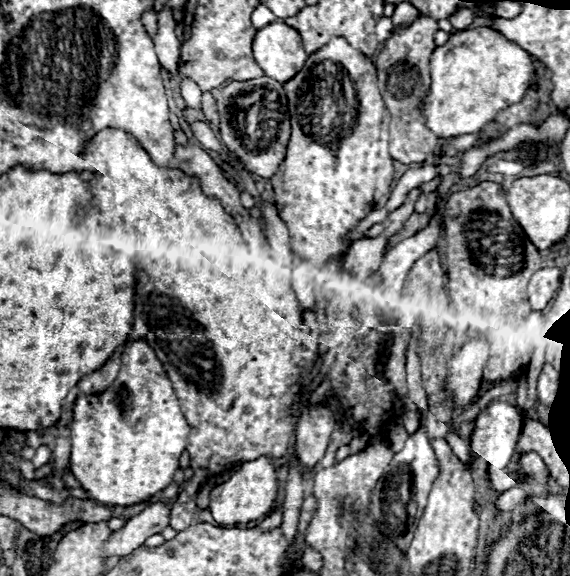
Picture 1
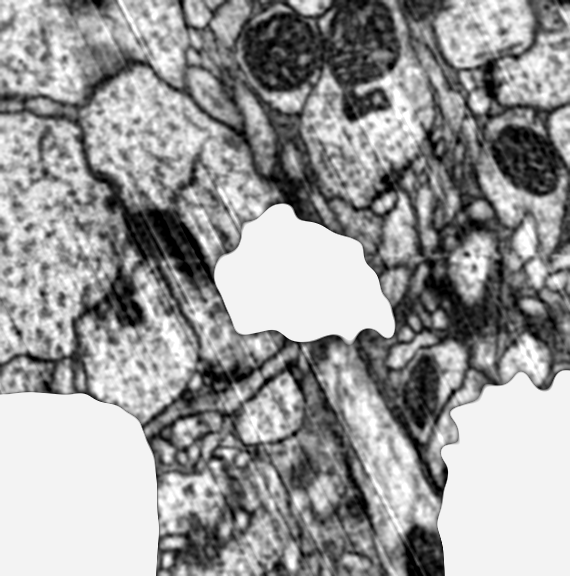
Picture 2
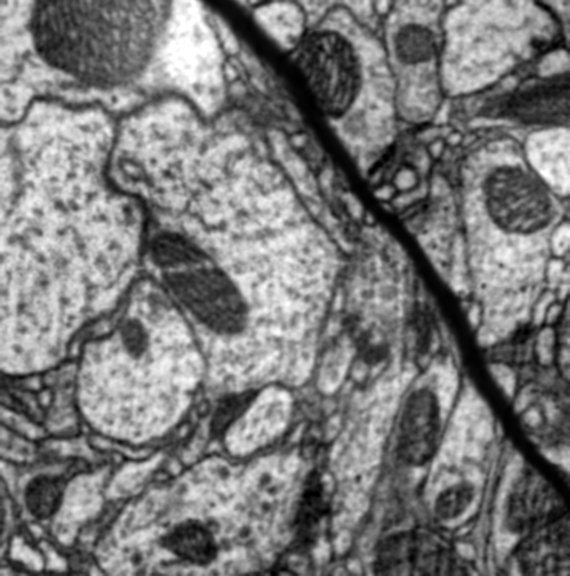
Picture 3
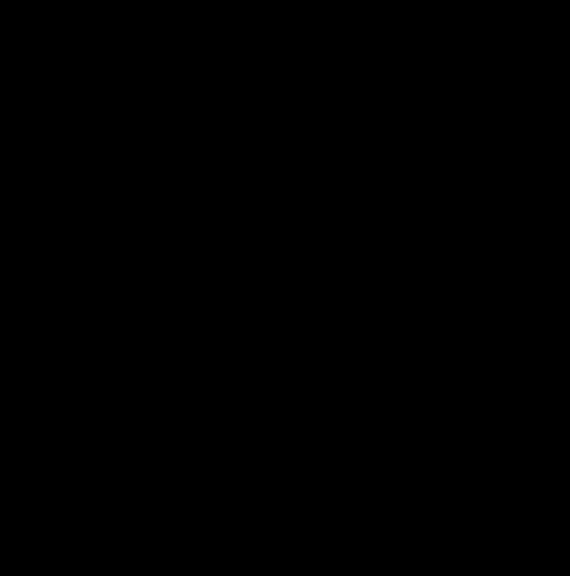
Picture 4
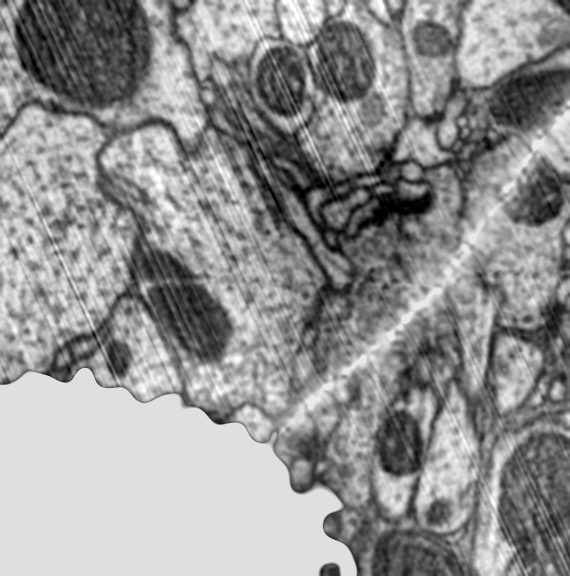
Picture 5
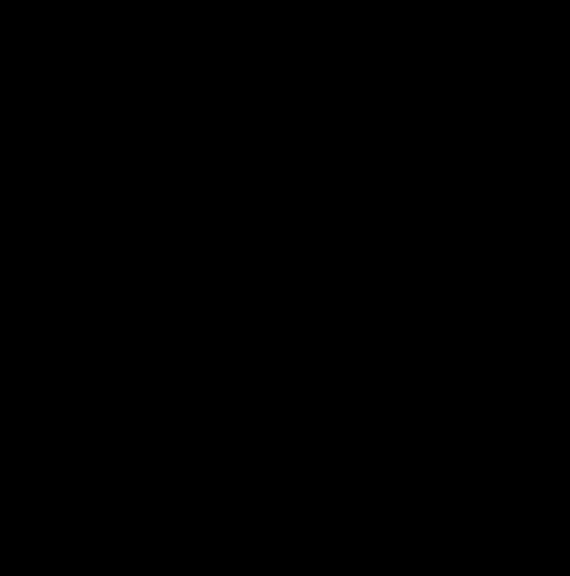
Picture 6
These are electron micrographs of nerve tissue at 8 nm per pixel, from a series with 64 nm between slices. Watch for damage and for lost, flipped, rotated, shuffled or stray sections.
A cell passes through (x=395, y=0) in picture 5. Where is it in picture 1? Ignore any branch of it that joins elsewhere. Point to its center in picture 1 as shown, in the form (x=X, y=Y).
(x=385, y=28)

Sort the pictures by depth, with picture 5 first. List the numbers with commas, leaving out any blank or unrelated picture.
5, 3, 1, 2

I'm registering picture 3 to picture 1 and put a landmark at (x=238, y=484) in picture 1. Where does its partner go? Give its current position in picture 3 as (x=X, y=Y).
(x=255, y=412)

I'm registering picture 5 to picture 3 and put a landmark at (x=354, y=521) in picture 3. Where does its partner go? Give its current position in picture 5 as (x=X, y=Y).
(x=347, y=525)

